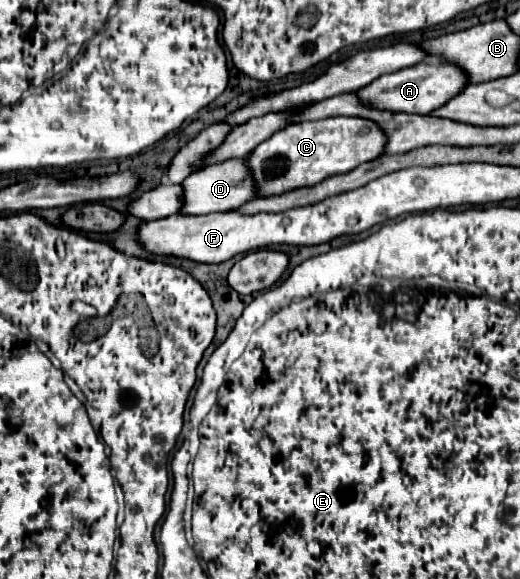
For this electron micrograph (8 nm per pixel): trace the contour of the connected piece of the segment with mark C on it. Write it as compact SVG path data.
M335 116L317 122L291 124L275 132L263 144L255 146L245 160L249 164L247 168L255 184L255 196L269 198L319 184L321 180L335 174L351 172L363 162L379 158L383 148L385 148L385 134L377 124L359 118Z

